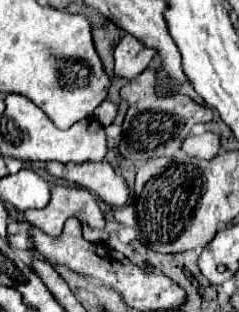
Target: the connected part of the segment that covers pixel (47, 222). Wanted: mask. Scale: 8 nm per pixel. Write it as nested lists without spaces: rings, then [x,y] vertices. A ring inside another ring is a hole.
[[[53,185],[51,187],[51,201],[47,203],[47,207],[43,209],[27,209],[25,211],[25,221],[29,221],[31,225],[39,227],[43,233],[47,233],[49,237],[59,237],[65,219],[69,217],[77,217],[85,229],[85,239],[93,241],[93,243],[107,243],[107,239],[111,237],[111,233],[105,229],[105,219],[101,209],[97,207],[97,201],[93,199],[93,195],[85,189],[77,189],[77,187],[61,187],[61,185]]]

